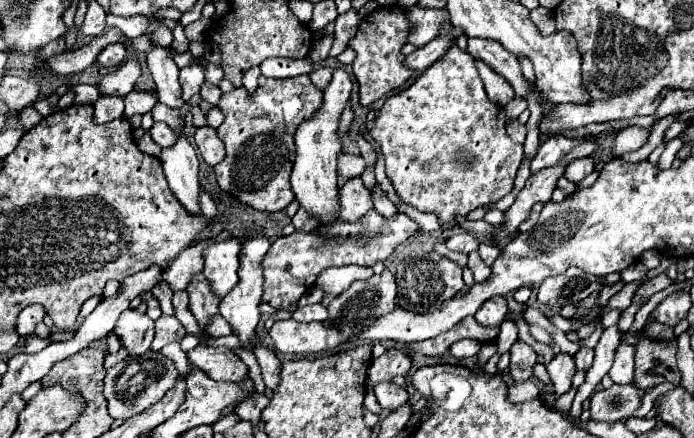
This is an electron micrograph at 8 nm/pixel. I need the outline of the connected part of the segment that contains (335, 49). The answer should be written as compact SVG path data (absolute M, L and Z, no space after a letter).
M349 9L347 13L339 15L335 19L335 43L329 51L328 57L337 57L339 53L343 53L347 49L347 43L349 39L357 33L357 27L359 27L359 15L355 9Z

